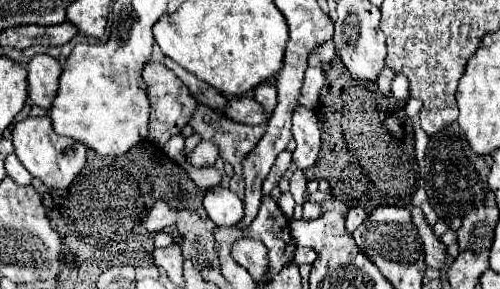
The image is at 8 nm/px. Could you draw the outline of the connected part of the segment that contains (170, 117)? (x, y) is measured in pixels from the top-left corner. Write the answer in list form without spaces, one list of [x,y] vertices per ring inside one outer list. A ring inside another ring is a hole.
[[[147,63],[143,67],[143,81],[147,85],[147,97],[151,103],[147,139],[151,143],[157,143],[159,147],[163,147],[173,135],[179,135],[181,129],[189,123],[189,119],[197,107],[197,101],[191,97],[189,89],[181,83],[181,79],[163,63]]]

